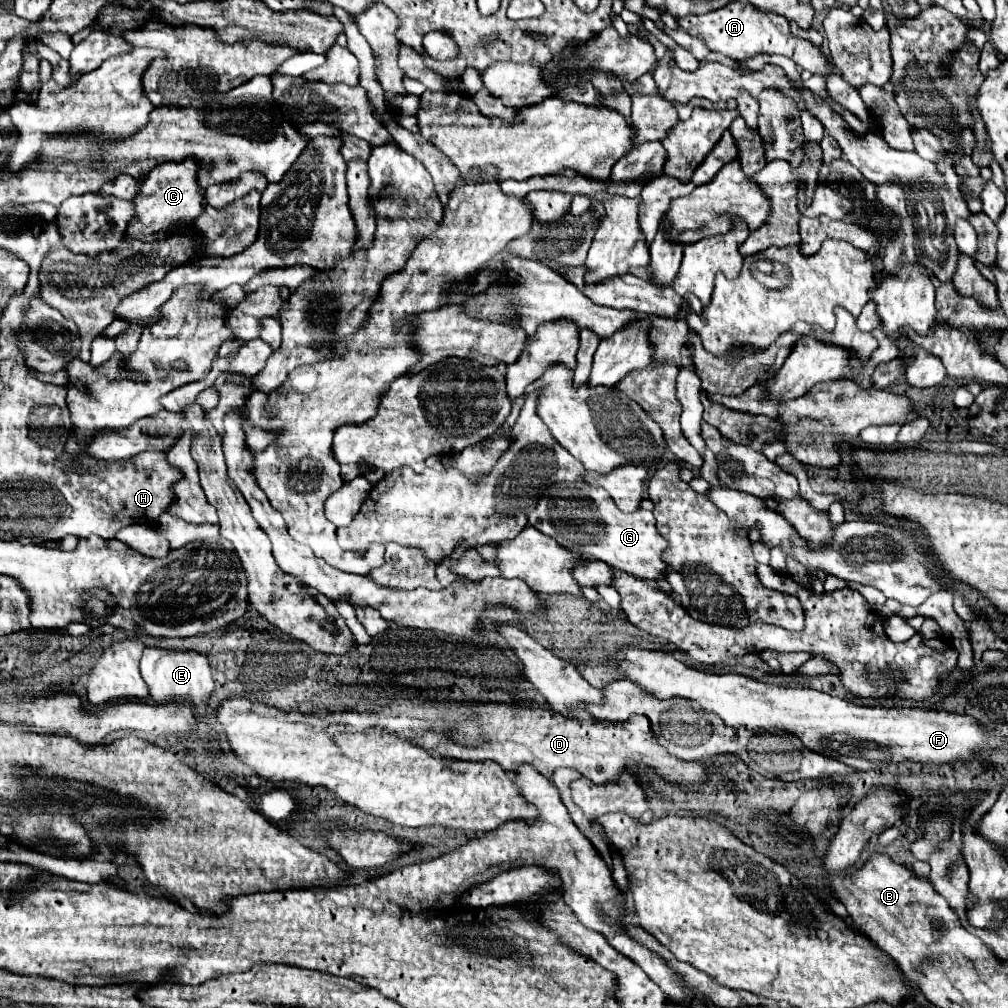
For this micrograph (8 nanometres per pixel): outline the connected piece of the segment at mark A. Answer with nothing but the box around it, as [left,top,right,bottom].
[678,1,836,79]

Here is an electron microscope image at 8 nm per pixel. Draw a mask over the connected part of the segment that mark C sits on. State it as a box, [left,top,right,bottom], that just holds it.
[120,157,202,245]

